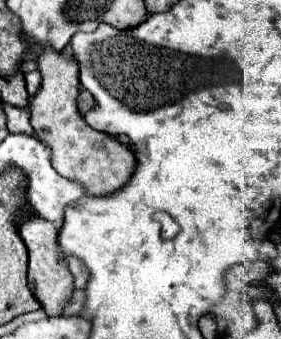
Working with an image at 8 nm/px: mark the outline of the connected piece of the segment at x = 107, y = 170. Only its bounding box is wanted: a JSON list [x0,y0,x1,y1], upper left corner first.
[29,48,137,196]

